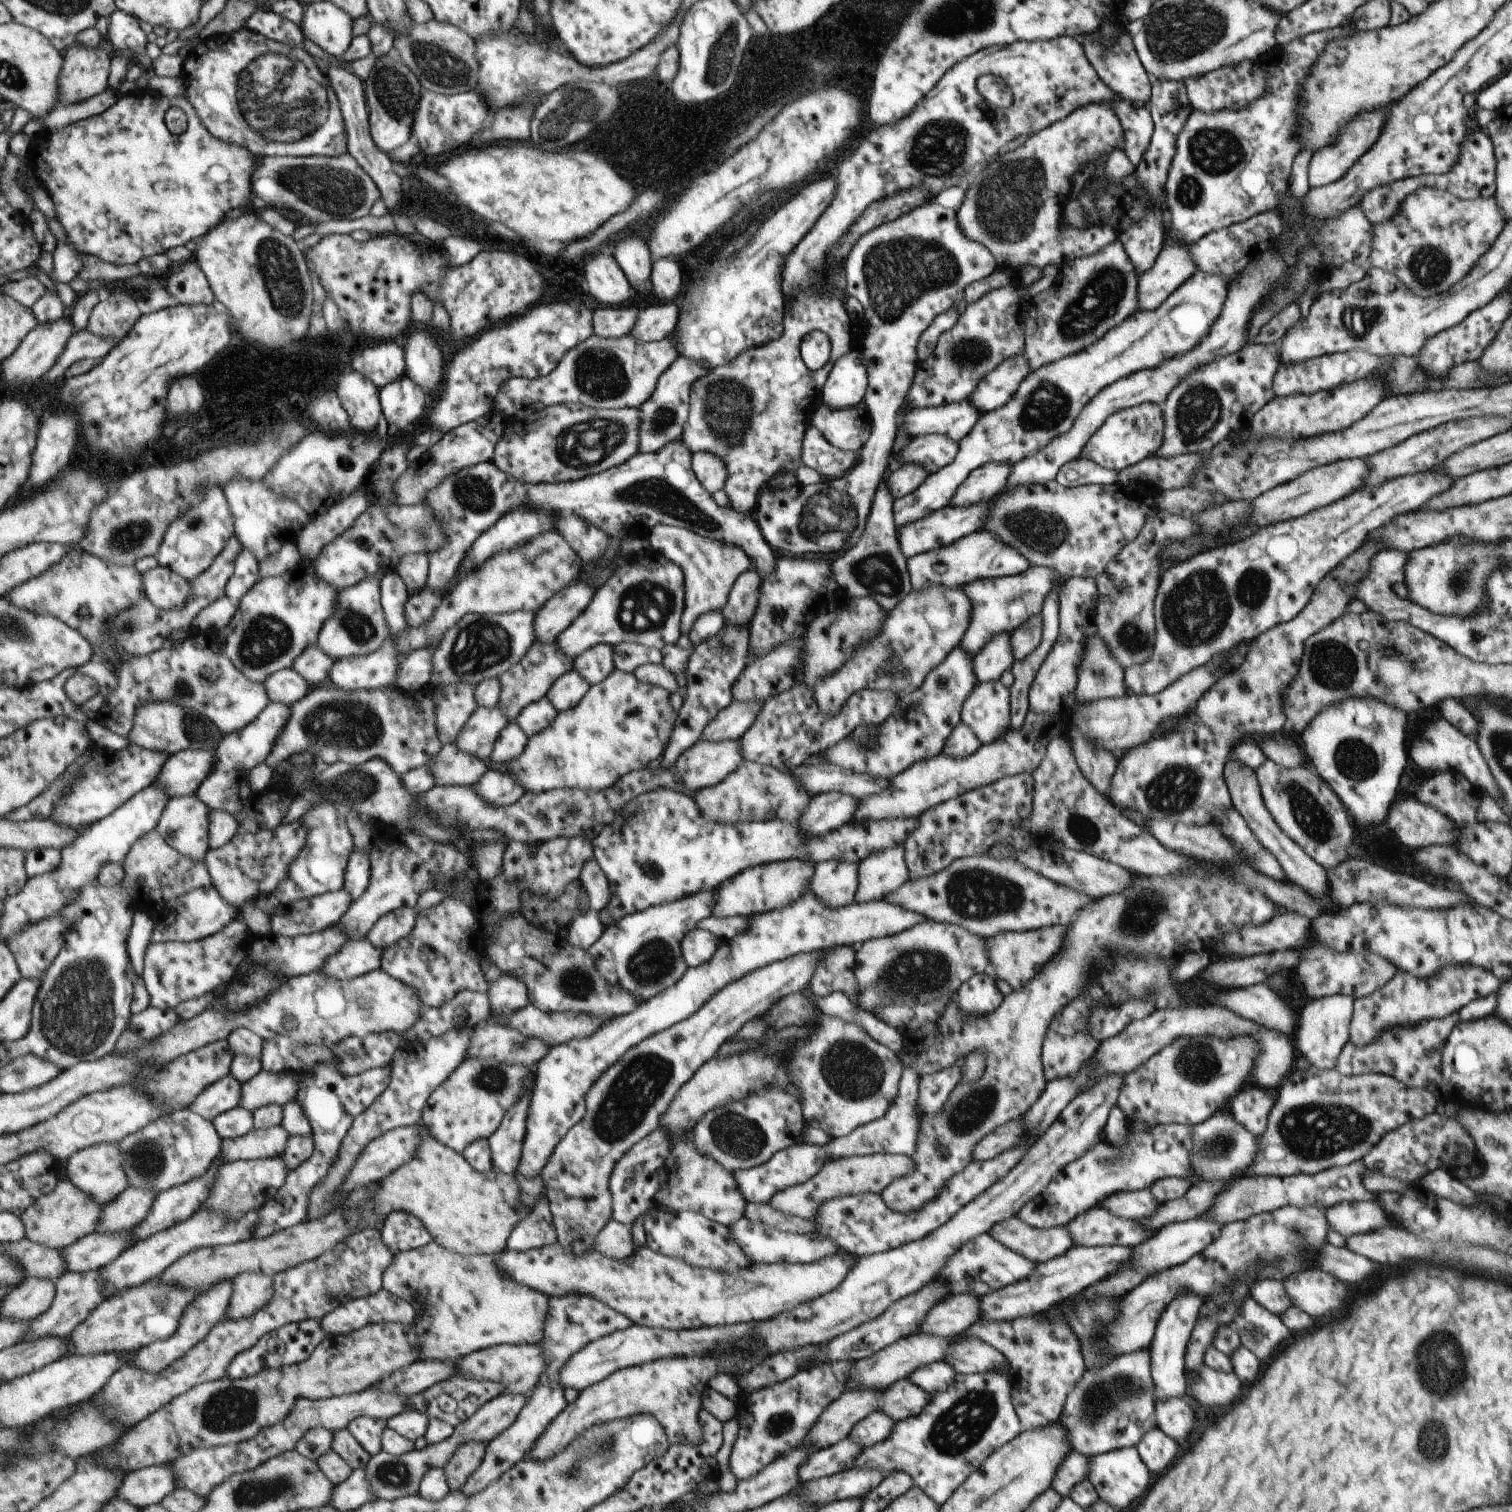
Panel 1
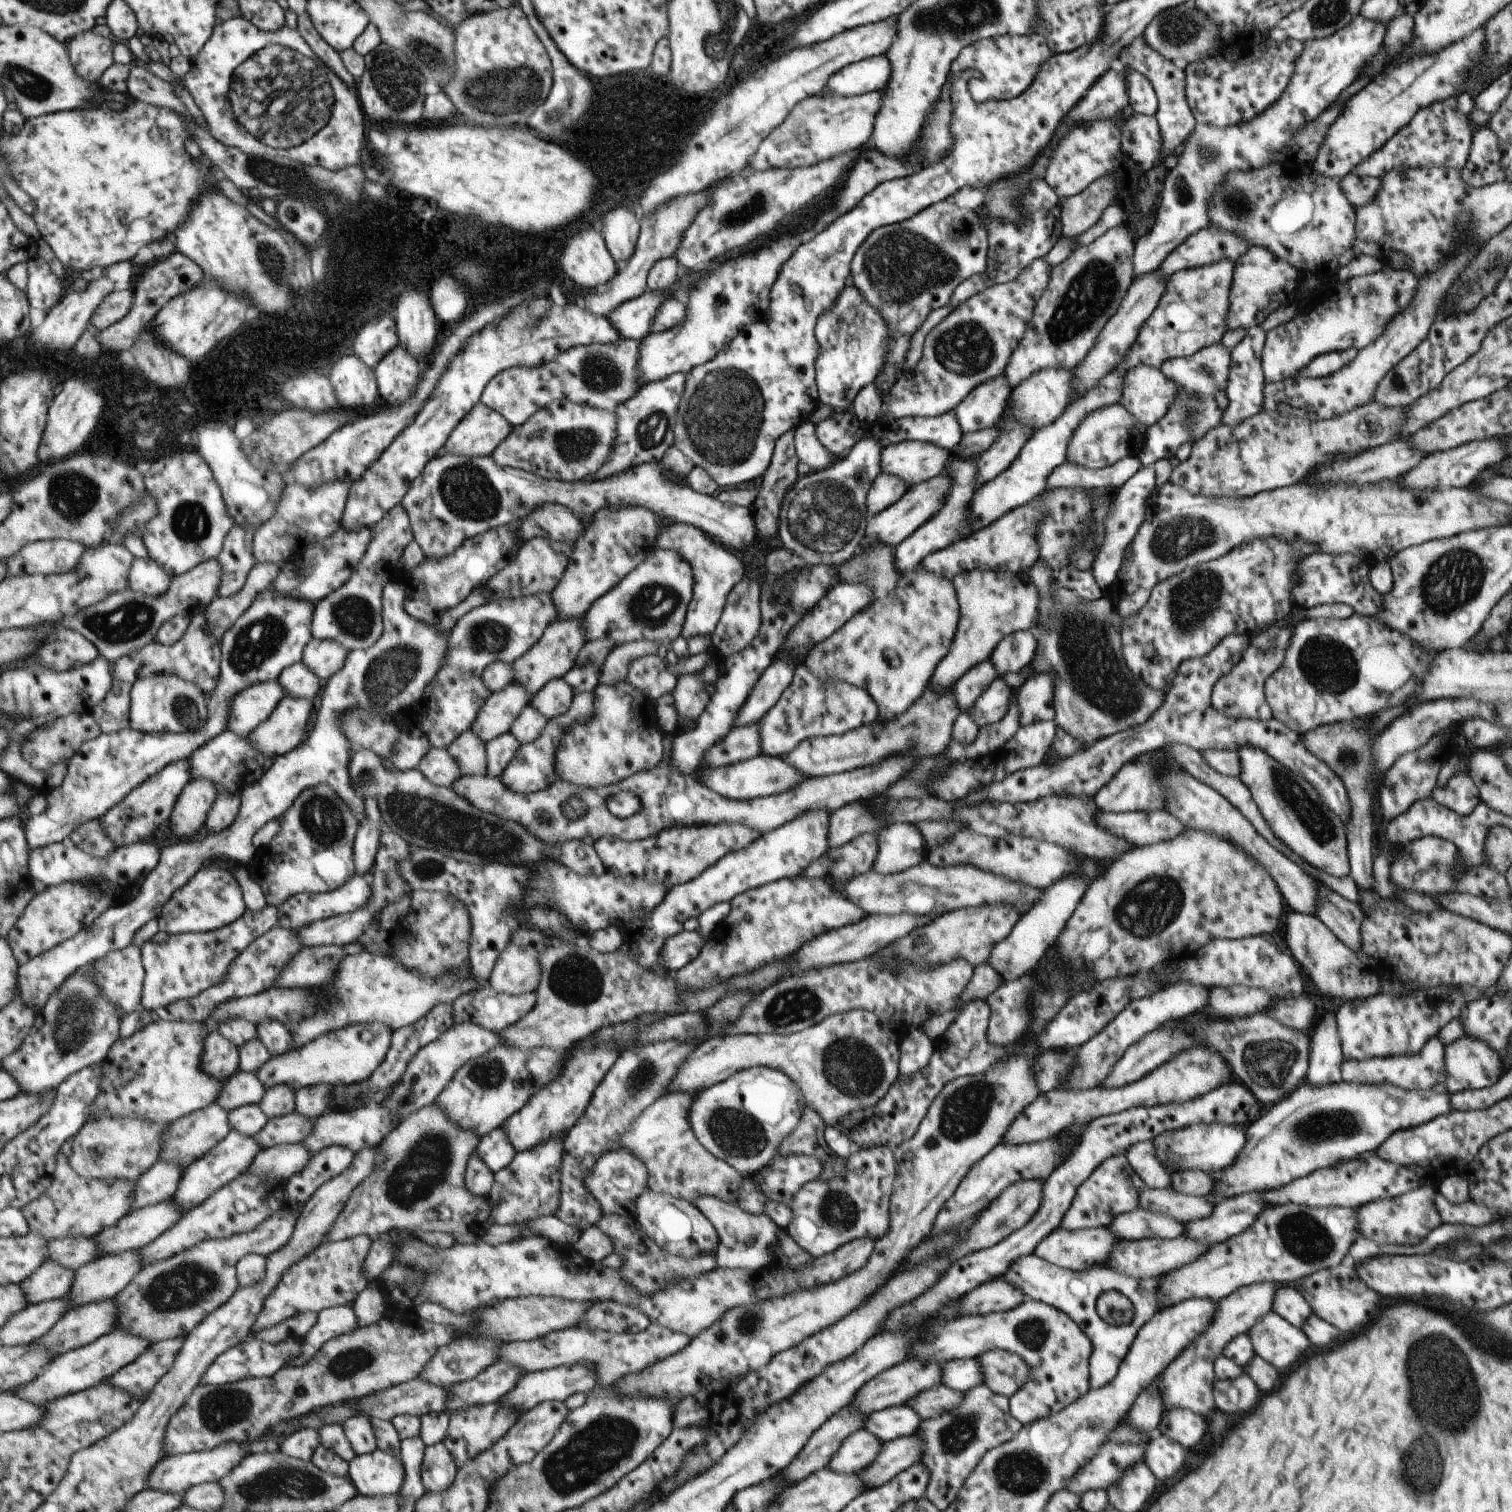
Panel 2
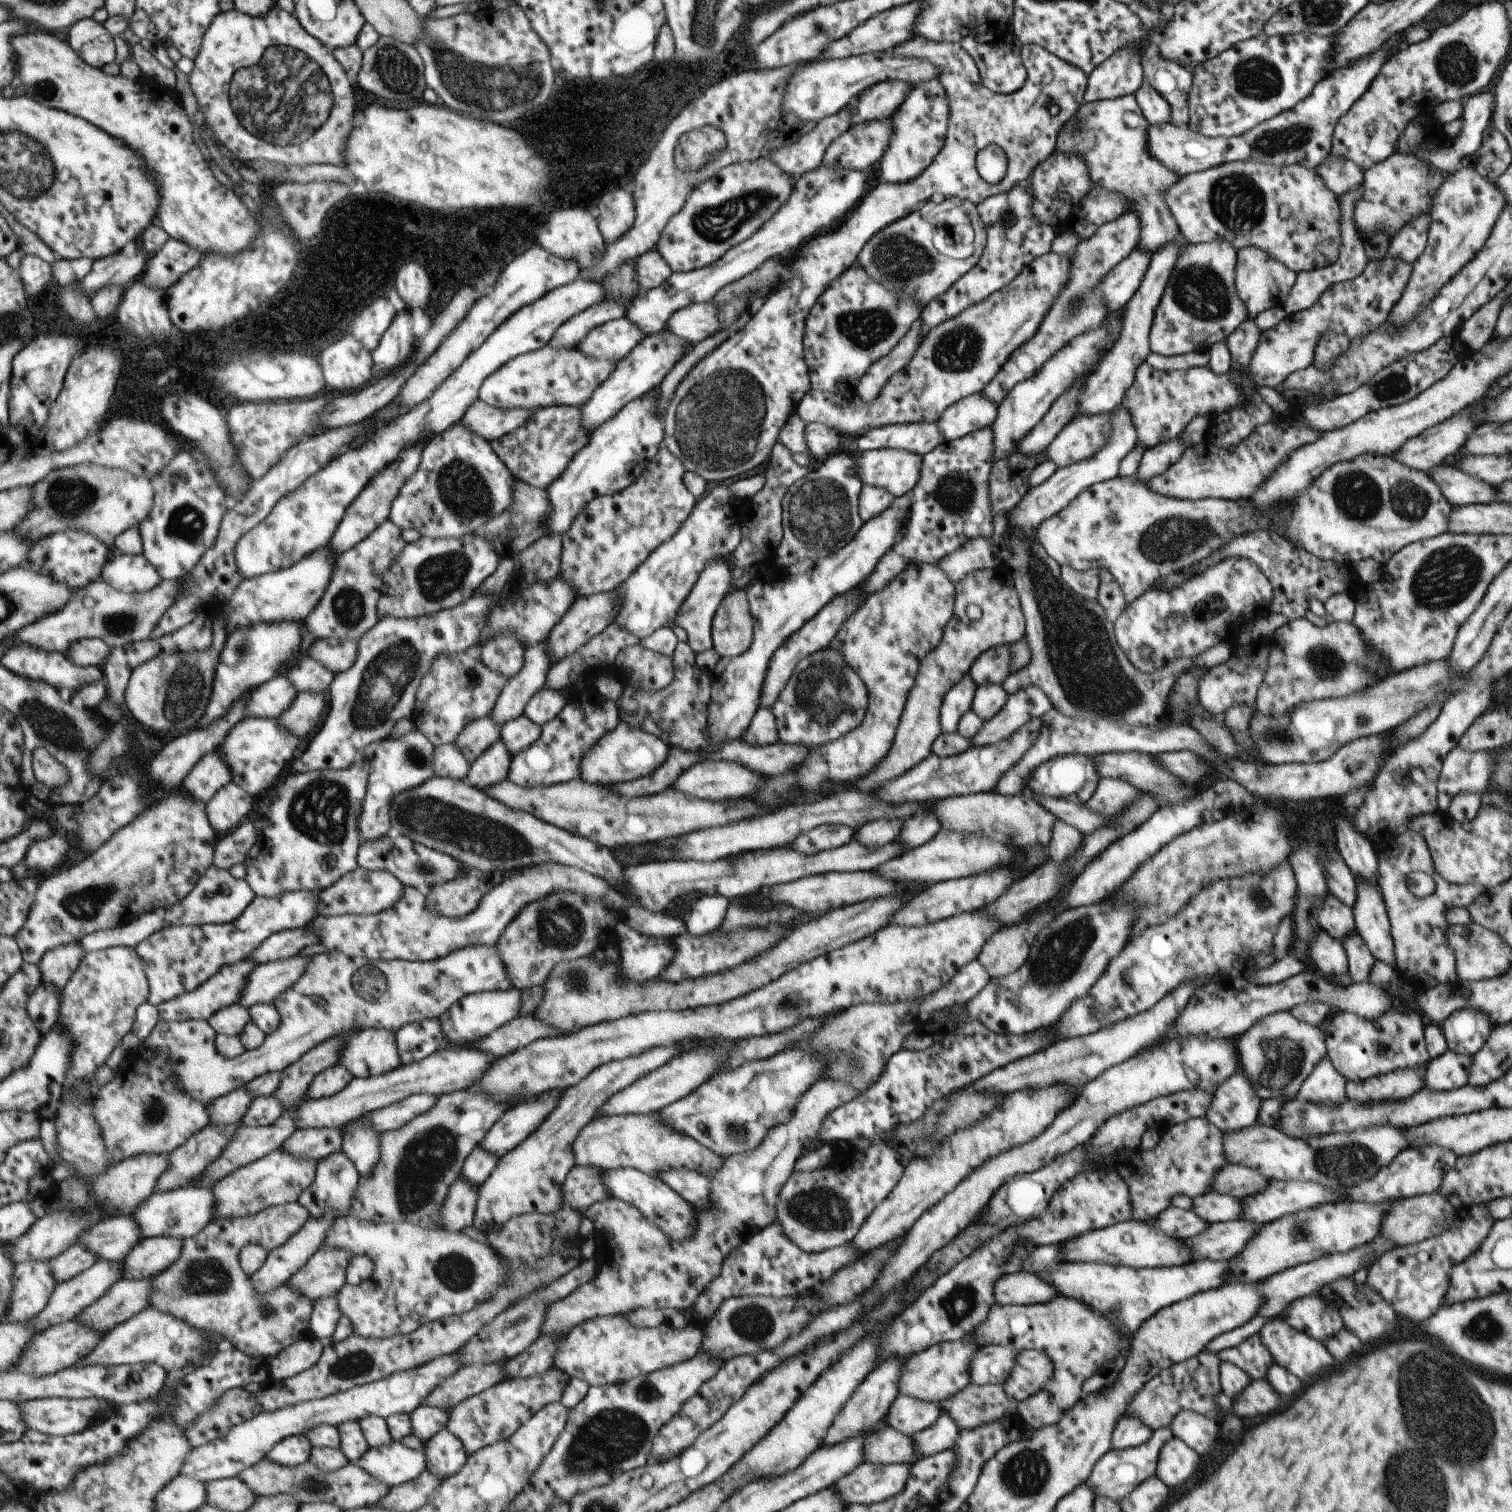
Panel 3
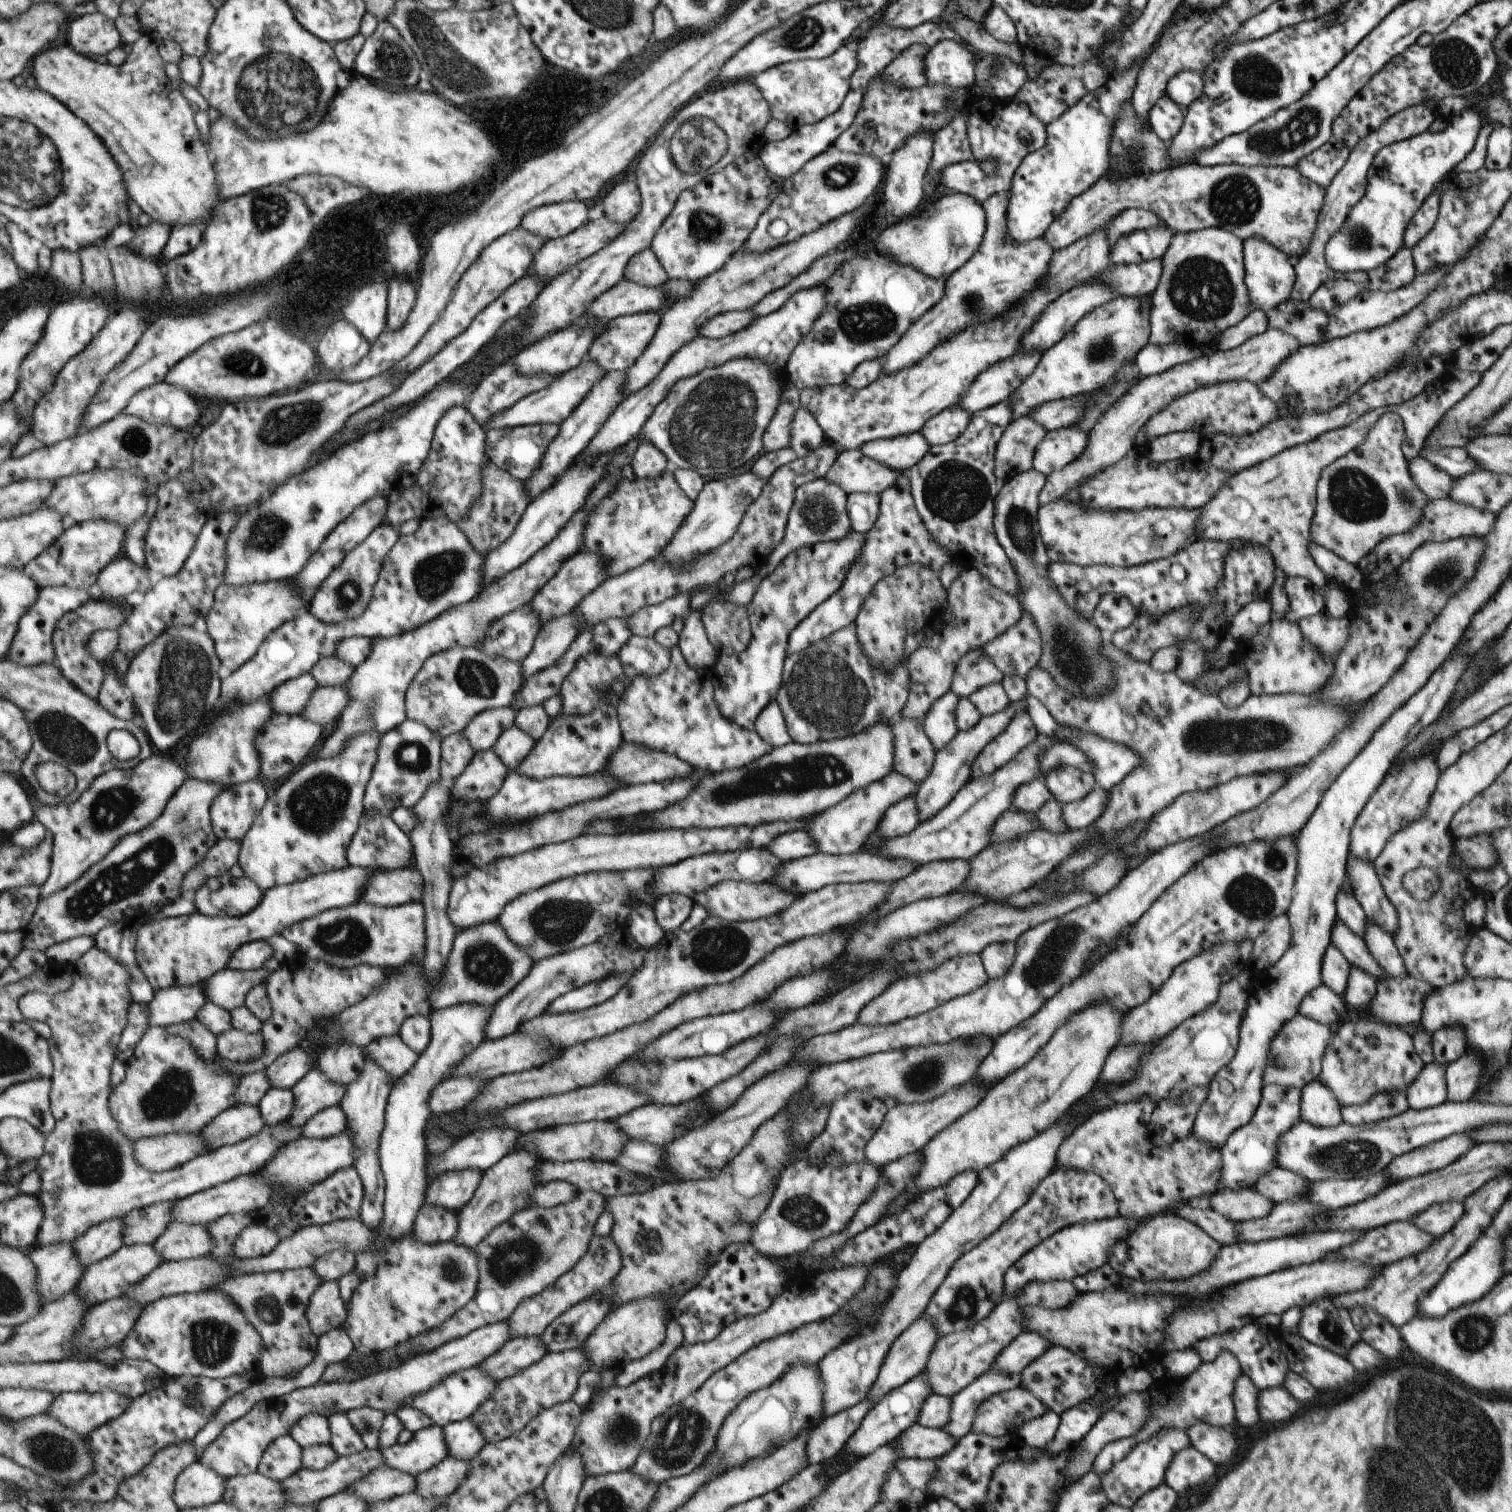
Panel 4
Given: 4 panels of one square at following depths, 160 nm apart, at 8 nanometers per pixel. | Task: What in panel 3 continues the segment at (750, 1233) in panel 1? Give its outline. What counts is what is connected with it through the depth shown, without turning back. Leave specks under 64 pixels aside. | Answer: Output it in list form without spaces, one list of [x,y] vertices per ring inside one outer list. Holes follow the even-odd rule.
[[[661,1168],[656,1178],[694,1208],[709,1204],[709,1176],[685,1168]]]

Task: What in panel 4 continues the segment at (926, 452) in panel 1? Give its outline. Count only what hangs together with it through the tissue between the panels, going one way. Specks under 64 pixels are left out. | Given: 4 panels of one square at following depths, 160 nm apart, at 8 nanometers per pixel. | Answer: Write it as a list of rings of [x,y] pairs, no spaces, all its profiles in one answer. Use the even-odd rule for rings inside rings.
[[[860,449],[839,450],[836,459],[825,473],[825,478],[849,493],[873,493],[878,495],[893,487],[905,472],[886,467],[886,464],[865,456]]]

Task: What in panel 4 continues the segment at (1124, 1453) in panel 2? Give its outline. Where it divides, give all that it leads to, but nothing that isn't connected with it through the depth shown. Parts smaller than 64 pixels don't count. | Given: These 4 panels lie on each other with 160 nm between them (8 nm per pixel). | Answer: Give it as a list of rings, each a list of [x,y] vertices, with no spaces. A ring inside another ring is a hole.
[[[1160,1428],[1153,1436],[1137,1442],[1121,1460],[1113,1463],[1109,1471],[1098,1476],[1108,1502],[1131,1508],[1144,1492],[1164,1482],[1162,1478],[1171,1455],[1189,1445],[1189,1439],[1183,1430],[1172,1428]]]

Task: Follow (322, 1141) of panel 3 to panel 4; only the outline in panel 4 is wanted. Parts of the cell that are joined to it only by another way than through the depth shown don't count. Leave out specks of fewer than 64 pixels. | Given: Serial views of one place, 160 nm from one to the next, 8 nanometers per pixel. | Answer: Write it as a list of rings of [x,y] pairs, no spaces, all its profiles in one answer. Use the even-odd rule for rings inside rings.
[[[343,1104],[329,1107],[316,1114],[304,1126],[303,1136],[310,1139],[328,1139],[339,1136],[348,1128],[348,1118]]]

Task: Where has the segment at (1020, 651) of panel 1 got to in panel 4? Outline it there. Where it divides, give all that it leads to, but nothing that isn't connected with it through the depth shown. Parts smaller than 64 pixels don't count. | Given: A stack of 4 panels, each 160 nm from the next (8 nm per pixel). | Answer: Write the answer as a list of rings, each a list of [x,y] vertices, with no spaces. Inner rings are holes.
[[[980,649],[966,652],[959,660],[952,674],[950,690],[958,697],[968,697],[982,686],[999,683],[1003,680],[1002,672],[987,658]]]

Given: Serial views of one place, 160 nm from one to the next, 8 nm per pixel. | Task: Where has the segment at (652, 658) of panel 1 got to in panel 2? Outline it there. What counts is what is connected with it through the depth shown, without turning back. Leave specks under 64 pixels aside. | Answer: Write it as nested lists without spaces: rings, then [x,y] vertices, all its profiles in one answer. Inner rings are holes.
[[[640,640],[630,643],[622,643],[613,647],[600,668],[599,683],[610,685],[624,679],[624,672],[633,659],[645,655],[666,655],[661,644],[655,641]]]

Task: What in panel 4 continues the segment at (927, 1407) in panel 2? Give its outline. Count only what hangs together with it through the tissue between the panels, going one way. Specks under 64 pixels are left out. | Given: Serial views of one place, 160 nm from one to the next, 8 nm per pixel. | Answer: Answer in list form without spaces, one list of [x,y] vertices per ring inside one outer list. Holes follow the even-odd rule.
[[[1015,1388],[992,1394],[974,1410],[971,1431],[990,1437],[1015,1432],[1022,1422],[1041,1416],[1048,1409],[1025,1389]]]

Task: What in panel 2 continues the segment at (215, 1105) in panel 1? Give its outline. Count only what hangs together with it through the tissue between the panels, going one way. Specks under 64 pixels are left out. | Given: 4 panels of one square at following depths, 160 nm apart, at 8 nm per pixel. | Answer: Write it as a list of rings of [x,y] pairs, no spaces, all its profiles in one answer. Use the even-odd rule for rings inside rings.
[[[239,1070],[235,1075],[227,1078],[216,1102],[229,1111],[245,1105],[259,1105],[267,1089],[259,1080],[258,1072],[246,1073]]]

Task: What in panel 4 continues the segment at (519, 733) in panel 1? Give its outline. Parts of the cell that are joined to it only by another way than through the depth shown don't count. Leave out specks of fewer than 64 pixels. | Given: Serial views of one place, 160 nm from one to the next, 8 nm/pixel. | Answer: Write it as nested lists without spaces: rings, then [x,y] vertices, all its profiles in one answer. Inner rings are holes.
[[[492,749],[475,753],[467,770],[453,784],[453,801],[488,801],[498,791],[508,772]]]

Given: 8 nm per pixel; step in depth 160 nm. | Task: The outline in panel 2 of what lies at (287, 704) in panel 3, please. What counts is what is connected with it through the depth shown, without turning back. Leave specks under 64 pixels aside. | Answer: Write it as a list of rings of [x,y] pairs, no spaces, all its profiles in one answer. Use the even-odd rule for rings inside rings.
[[[279,680],[265,681],[245,688],[232,700],[227,729],[247,737],[273,714],[283,698],[284,688]]]

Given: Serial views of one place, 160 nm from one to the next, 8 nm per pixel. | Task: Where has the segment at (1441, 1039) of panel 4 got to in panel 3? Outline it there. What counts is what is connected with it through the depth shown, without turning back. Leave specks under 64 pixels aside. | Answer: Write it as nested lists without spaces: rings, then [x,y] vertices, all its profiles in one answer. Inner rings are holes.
[[[1477,1007],[1454,1010],[1441,1023],[1449,1051],[1460,1055],[1474,1055],[1491,1032],[1489,1017]]]

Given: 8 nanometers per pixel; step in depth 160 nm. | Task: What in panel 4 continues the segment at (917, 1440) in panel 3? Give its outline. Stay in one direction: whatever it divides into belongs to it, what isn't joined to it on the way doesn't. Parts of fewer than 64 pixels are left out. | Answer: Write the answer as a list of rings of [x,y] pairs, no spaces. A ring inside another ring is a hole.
[[[991,1368],[981,1373],[971,1384],[950,1396],[949,1420],[943,1429],[954,1439],[971,1432],[974,1410],[992,1394],[1015,1388],[1020,1383],[1020,1373],[1007,1374]]]

